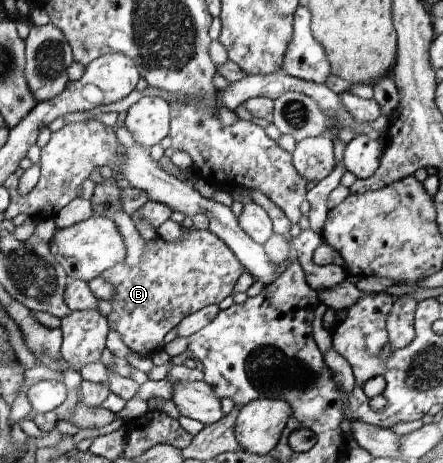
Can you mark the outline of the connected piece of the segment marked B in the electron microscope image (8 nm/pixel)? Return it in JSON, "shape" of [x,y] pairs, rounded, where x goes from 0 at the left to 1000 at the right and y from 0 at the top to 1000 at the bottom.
{"shape":[[[436,492],[418,497],[415,512],[400,523],[377,523],[359,512],[327,521],[323,553],[309,575],[289,575],[278,559],[278,566],[260,570],[255,579],[226,592],[228,600],[237,600],[260,618],[260,639],[248,650],[255,670],[244,683],[246,708],[260,713],[278,734],[278,743],[316,771],[345,771],[363,756],[359,743],[368,726],[386,708],[395,708],[404,691],[422,687],[458,661],[492,659],[508,648],[526,631],[526,618],[535,613],[544,592],[549,592],[549,575],[533,546],[472,492],[456,499]]]}

